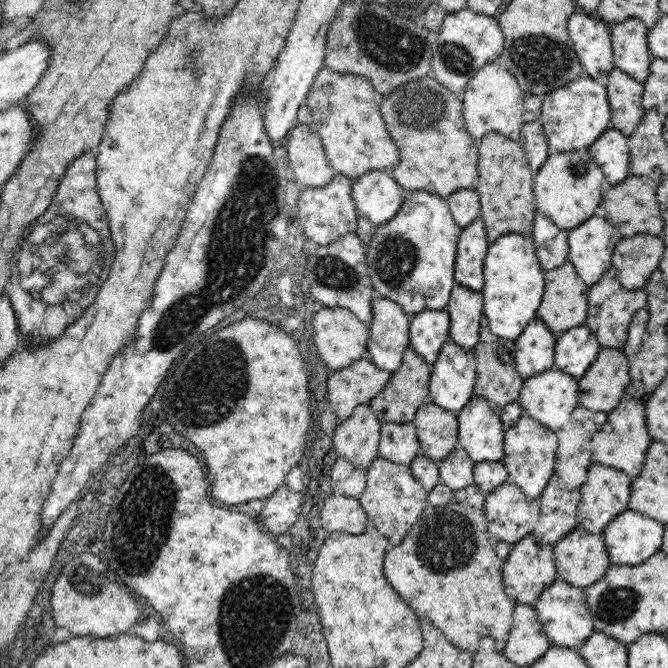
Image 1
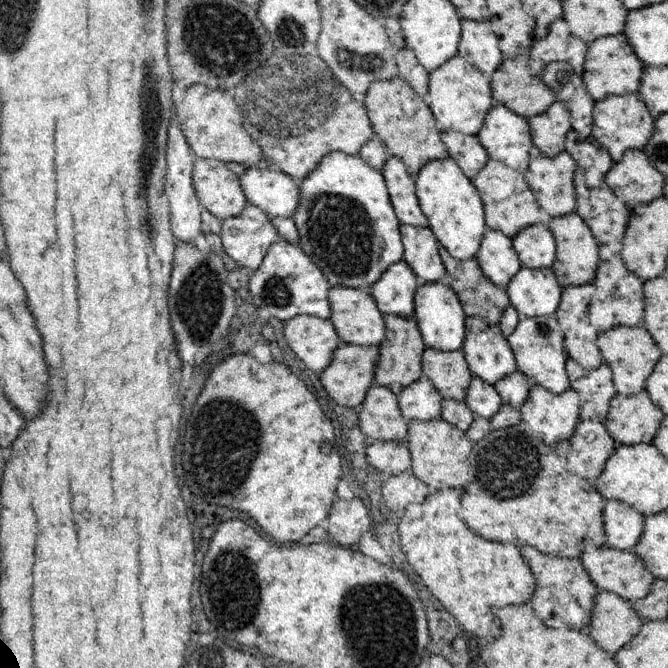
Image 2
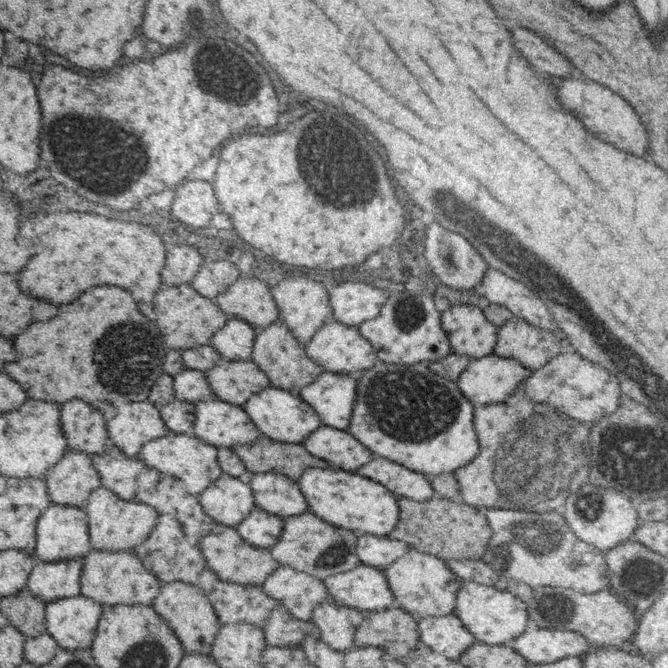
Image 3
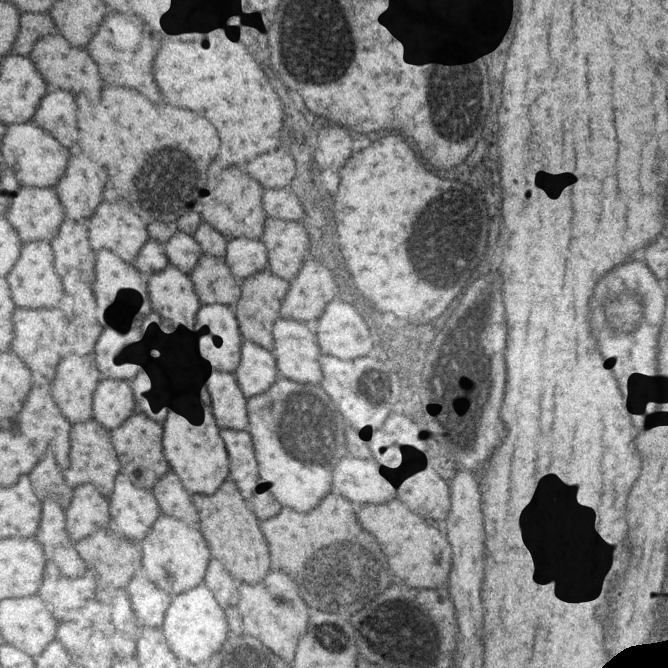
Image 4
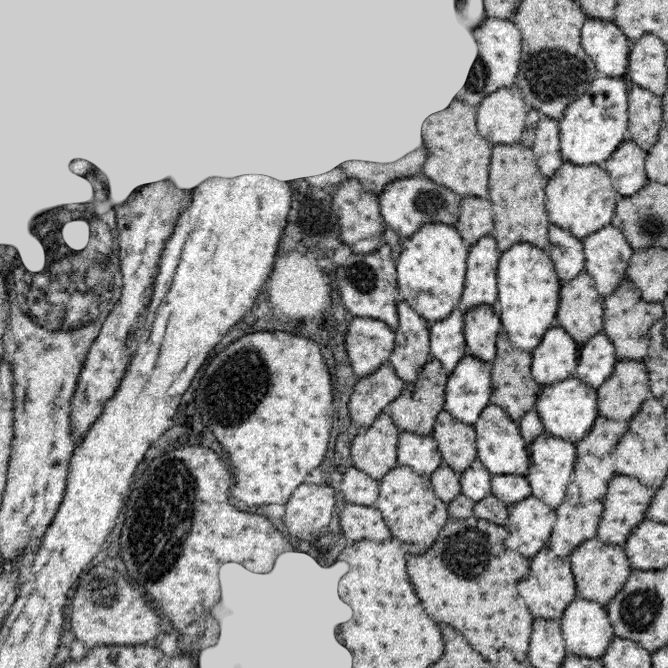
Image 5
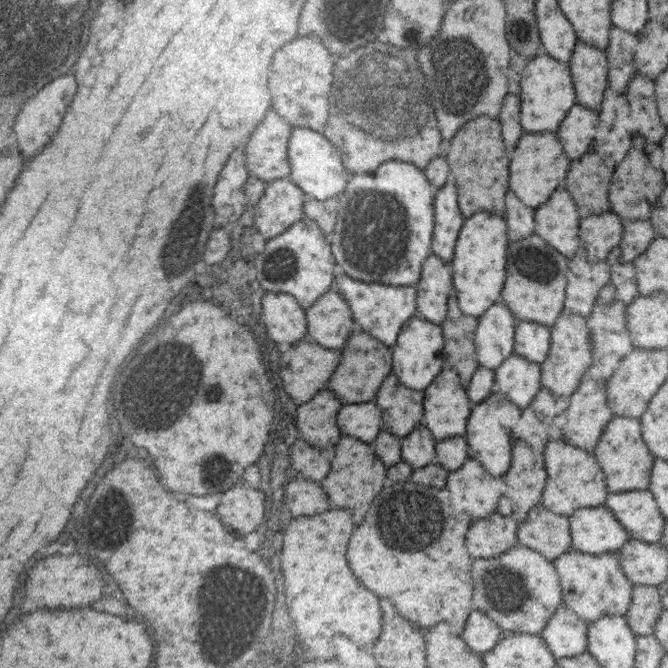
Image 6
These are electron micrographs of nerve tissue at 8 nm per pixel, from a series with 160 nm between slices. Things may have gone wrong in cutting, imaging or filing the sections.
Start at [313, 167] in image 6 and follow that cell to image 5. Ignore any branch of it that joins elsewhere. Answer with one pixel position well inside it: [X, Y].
[407, 204]

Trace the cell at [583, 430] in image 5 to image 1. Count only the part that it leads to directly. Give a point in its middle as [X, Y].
[550, 398]

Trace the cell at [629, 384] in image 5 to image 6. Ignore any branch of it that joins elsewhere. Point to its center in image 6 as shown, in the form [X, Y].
[570, 358]

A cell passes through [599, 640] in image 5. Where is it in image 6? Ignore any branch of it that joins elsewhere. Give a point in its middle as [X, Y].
[520, 590]

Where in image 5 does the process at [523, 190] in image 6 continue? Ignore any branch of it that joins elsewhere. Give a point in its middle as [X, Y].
[582, 199]

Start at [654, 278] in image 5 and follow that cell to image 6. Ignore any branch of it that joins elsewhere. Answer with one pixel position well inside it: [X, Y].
[600, 233]

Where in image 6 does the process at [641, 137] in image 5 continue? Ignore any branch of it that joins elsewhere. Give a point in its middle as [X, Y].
[589, 66]

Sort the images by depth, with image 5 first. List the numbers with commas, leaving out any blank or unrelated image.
5, 1, 4, 2, 3, 6

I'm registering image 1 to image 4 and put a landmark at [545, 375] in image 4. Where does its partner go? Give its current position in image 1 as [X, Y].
[151, 222]

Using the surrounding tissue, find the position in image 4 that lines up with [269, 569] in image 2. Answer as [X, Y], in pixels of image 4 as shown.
[424, 108]

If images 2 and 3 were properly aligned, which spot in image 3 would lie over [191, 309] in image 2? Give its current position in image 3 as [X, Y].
[452, 250]

